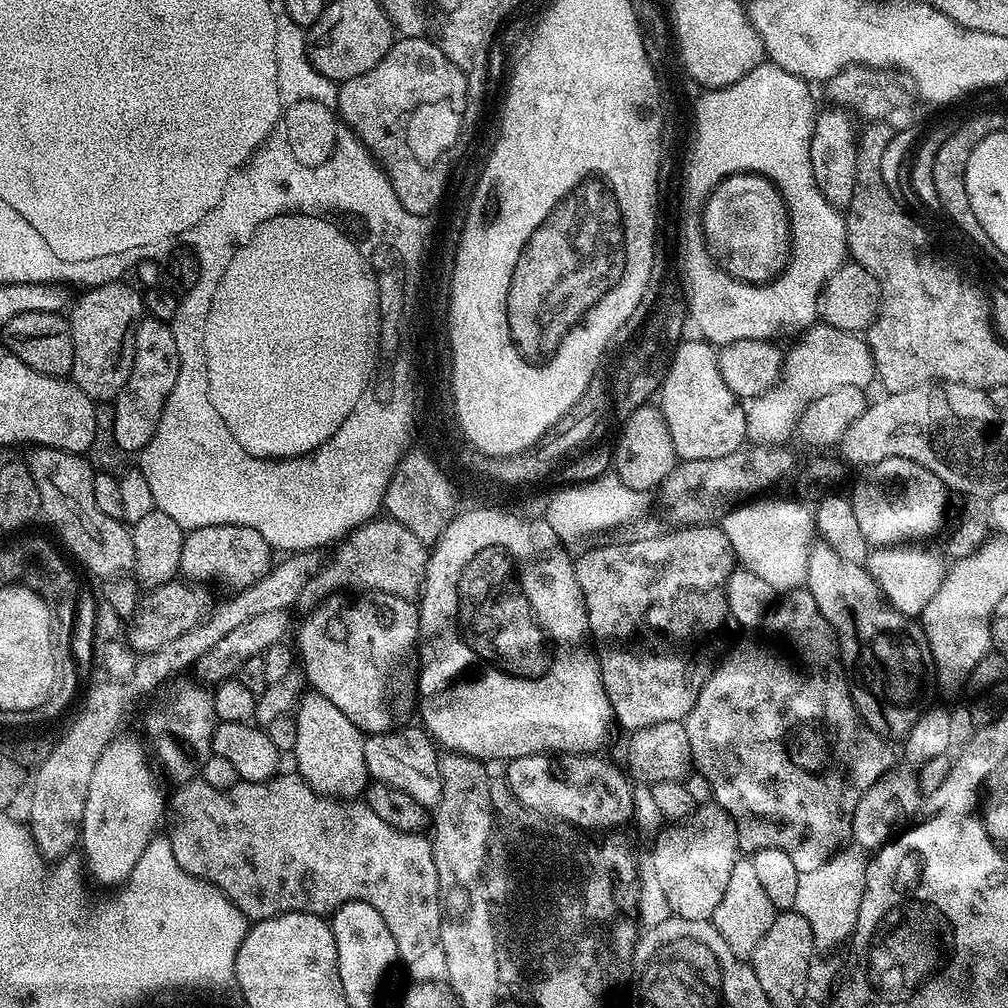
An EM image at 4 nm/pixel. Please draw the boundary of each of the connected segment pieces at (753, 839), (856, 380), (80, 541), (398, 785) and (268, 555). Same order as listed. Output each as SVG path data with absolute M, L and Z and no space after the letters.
M807 587L783 593L764 623L745 636L748 637L741 642L740 648L729 654L728 660L721 659L713 667L711 676L698 694L698 702L694 702L690 714L682 721L686 738L690 738L692 762L695 771L701 772L706 782L710 782L713 801L722 810L726 810L730 818L734 818L741 853L751 854L767 848L783 850L794 861L794 866L800 873L818 870L822 862L829 860L852 840L852 819L862 794L866 794L866 790L870 790L870 786L874 786L874 782L878 782L878 778L882 778L893 767L892 748L888 745L891 743L885 737L879 736L869 724L865 724L857 712L852 692L848 689L848 677L840 663L840 646L836 642L836 632L830 622L822 618L822 610L818 610L818 602L814 602L814 594L810 594Z
M816 322L799 333L796 342L789 352L783 353L782 371L776 383L747 405L747 439L757 445L783 445L783 440L794 436L800 416L810 402L822 398L822 394L830 394L830 390L838 390L838 386L868 386L876 376L872 351L868 349L868 341L863 335Z
M35 445L30 452L26 463L38 488L41 515L54 525L63 542L61 545L68 546L69 550L76 555L75 563L77 565L80 563L81 569L96 569L96 572L116 572L116 569L127 568L128 563L134 563L134 542L131 531L120 520L107 517L98 508L94 496L94 469L87 459L75 452L44 445Z
M400 726L391 732L374 732L364 737L364 753L366 754L366 766L368 767L369 777L377 784L385 784L394 790L400 790L402 794L410 794L410 798L415 798L418 802L422 802L422 806L426 806L429 810L435 810L442 799L442 777L439 770L438 748L431 736L423 727L408 728L409 726Z
M202 526L191 529L185 535L180 559L179 575L185 581L209 580L210 583L225 584L230 590L249 588L272 569L274 549L268 545L266 538L250 526Z

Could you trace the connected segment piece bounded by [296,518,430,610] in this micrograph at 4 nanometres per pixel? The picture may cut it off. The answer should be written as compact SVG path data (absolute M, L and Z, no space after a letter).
M373 518L368 523L349 532L339 545L340 553L332 562L321 567L310 582L306 582L306 590L298 594L296 604L305 610L319 608L330 596L355 590L357 593L385 592L403 600L415 601L424 586L424 575L428 565L429 549L406 526L391 518Z

